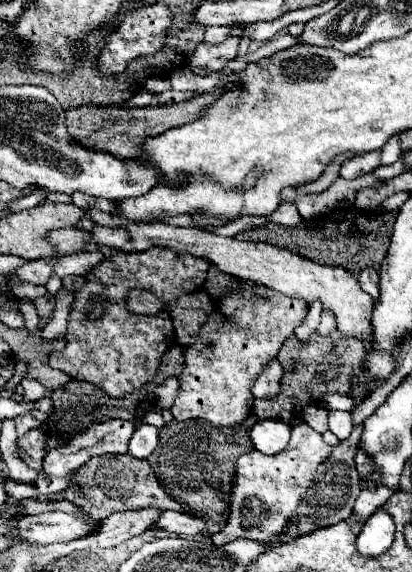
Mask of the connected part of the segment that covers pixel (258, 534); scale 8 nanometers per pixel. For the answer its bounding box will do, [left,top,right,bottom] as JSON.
[211,422,333,546]

